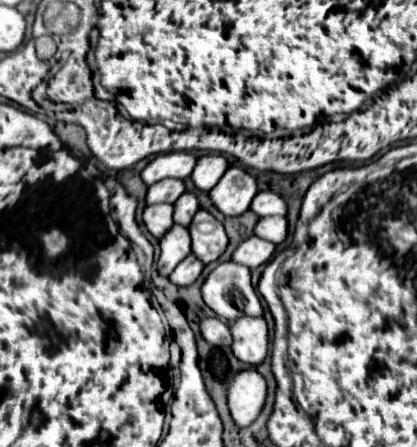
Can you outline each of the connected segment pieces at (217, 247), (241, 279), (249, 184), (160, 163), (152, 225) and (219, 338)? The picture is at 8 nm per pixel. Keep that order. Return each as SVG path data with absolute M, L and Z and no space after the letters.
M205 209L197 211L193 223L189 225L193 239L193 255L201 259L205 265L217 261L227 249L227 233L225 227Z
M221 263L205 279L203 301L225 321L239 317L261 317L263 305L251 285L251 269L239 263Z
M231 167L217 187L213 187L211 201L227 217L239 217L251 209L253 197L259 193L257 179L241 167Z
M171 151L171 153L161 153L157 155L143 171L141 177L147 185L153 185L161 179L187 179L191 177L193 169L197 165L197 157L185 151Z
M159 203L159 205L145 207L143 221L145 221L145 227L149 229L149 233L155 239L161 239L173 227L173 205Z
M217 317L203 319L201 321L201 333L211 345L231 345L233 343L233 335L231 335L229 325Z

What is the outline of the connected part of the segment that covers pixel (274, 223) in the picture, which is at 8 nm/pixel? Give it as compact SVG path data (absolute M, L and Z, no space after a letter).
M263 217L259 219L255 227L255 235L271 243L283 243L287 237L287 219L285 217Z

